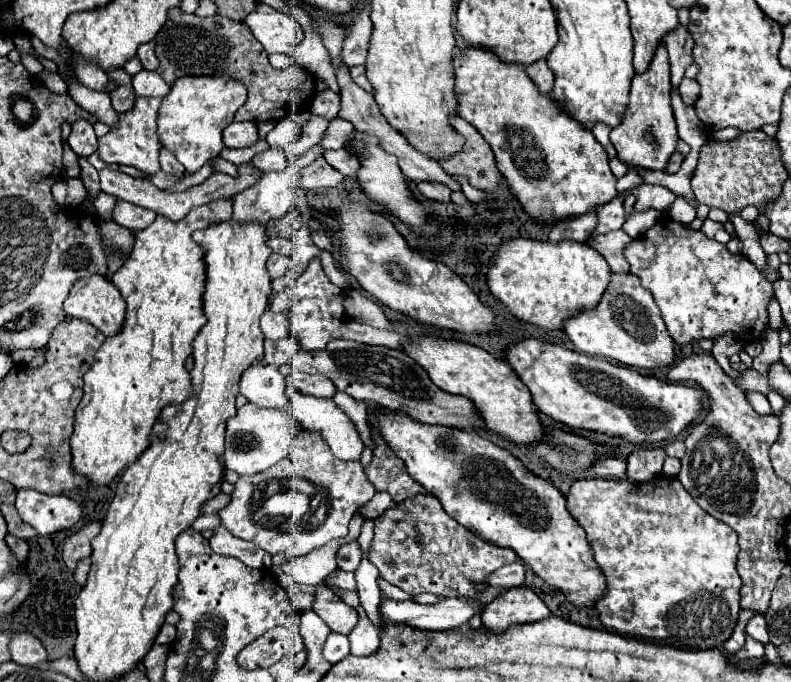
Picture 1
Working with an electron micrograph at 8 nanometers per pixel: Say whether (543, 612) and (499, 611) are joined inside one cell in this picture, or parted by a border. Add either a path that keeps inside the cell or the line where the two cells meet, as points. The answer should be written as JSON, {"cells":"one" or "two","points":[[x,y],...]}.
{"cells":"one","points":[[513,608]]}

